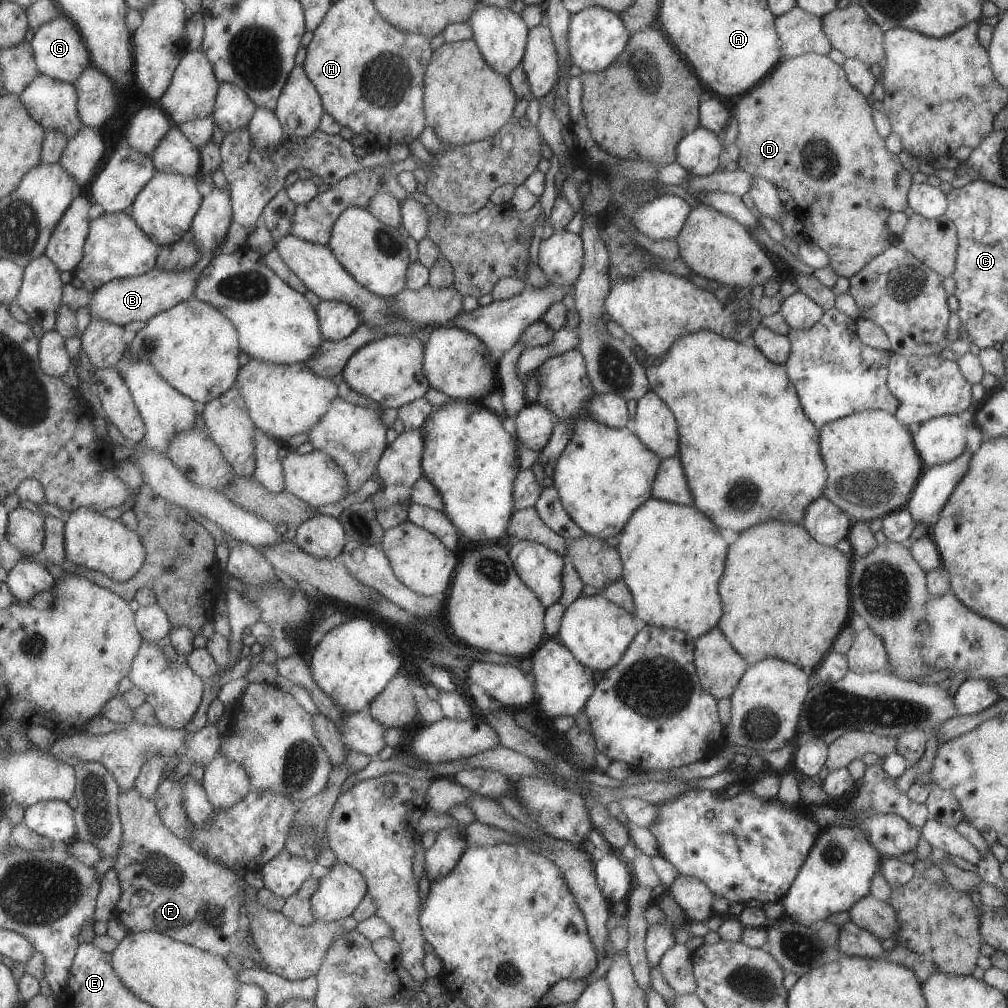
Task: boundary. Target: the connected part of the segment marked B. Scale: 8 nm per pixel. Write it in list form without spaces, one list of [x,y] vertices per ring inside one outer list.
[[[193,266],[179,270],[179,272],[168,272],[157,268],[142,276],[121,278],[109,282],[108,285],[92,293],[92,299],[87,308],[90,311],[91,319],[103,318],[107,322],[120,326],[135,321],[148,322],[163,310],[168,310],[179,302],[189,300],[195,292],[199,280],[199,272]]]

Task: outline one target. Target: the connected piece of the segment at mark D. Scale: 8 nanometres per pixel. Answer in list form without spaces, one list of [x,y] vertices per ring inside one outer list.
[[[814,53],[801,54],[797,57],[782,58],[774,67],[774,70],[767,75],[765,80],[761,80],[751,90],[741,94],[735,104],[735,122],[737,122],[737,137],[734,144],[739,149],[739,159],[737,167],[743,170],[751,177],[760,177],[769,180],[776,188],[786,190],[795,203],[794,212],[797,220],[801,224],[801,235],[808,243],[815,244],[817,248],[823,250],[829,258],[831,269],[837,275],[850,278],[856,274],[867,262],[870,262],[875,256],[891,247],[893,237],[889,233],[886,221],[889,214],[904,211],[907,205],[907,192],[911,186],[912,174],[905,170],[895,154],[887,151],[884,139],[877,134],[873,126],[872,112],[873,107],[869,105],[867,97],[863,96],[853,89],[853,86],[847,82],[845,72],[842,66],[835,64],[826,55]]]

